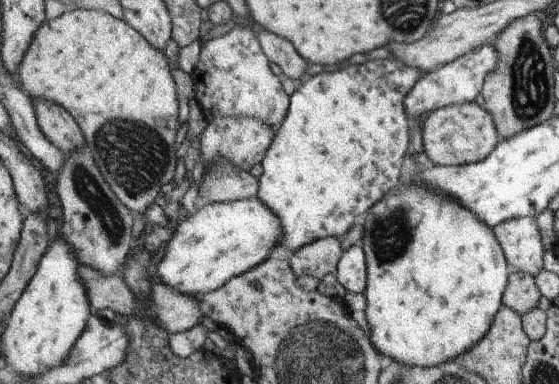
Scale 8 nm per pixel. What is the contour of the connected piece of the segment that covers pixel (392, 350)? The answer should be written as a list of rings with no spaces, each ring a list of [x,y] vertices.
[[[420,178],[409,186],[407,184],[397,185],[397,188],[385,195],[367,212],[363,218],[363,224],[365,238],[363,238],[362,244],[368,259],[368,286],[365,289],[366,315],[369,326],[371,326],[373,346],[381,352],[381,356],[387,356],[392,361],[399,362],[400,365],[416,366],[416,368],[439,368],[450,362],[457,362],[458,359],[463,360],[465,353],[471,352],[489,334],[497,314],[504,306],[504,294],[512,272],[501,241],[497,240],[496,232],[493,232],[494,228],[481,222],[481,218],[475,212],[471,212],[469,208],[465,208],[464,204],[457,202],[457,198],[453,198],[445,192],[437,192],[435,188],[429,188],[427,184],[421,184]]]

